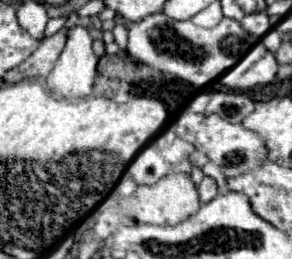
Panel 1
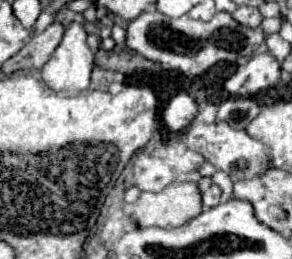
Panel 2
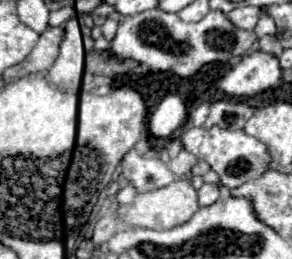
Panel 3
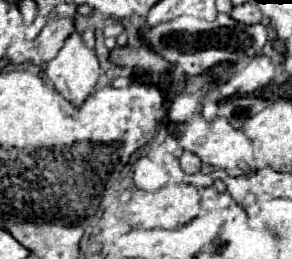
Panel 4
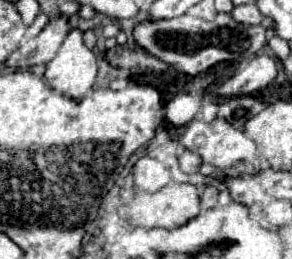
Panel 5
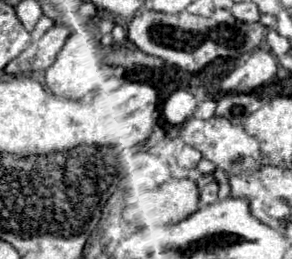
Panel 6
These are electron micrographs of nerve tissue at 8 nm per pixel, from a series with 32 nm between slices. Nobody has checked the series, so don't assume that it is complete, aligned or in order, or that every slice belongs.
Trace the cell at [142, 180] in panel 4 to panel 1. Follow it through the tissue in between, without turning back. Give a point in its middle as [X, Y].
[145, 165]

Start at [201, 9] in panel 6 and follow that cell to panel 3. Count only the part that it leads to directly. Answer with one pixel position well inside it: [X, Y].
[196, 11]

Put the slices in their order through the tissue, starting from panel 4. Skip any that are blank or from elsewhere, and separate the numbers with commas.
4, 5, 6, 2, 1, 3

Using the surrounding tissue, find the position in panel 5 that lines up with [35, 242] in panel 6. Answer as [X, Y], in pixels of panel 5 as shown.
[33, 238]

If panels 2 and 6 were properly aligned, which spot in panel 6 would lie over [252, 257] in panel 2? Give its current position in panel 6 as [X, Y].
[250, 253]

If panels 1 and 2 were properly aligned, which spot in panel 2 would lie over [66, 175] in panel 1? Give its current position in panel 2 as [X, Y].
[60, 168]

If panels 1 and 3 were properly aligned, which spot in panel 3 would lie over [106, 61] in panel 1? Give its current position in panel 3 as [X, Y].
[94, 55]

